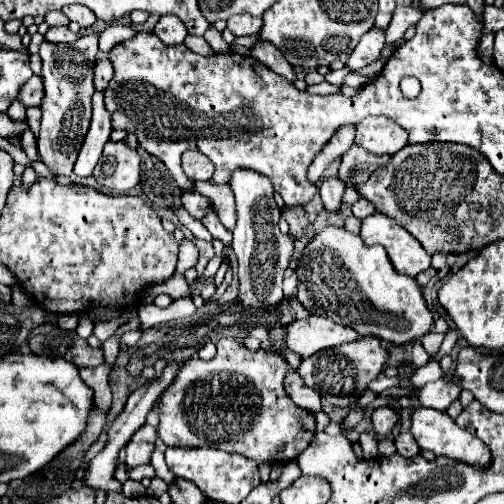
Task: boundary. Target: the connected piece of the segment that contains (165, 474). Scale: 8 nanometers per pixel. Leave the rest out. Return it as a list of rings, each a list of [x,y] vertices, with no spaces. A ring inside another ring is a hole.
[[[157,448],[154,450],[150,463],[153,465],[156,475],[162,478],[167,484],[171,484],[175,481],[175,476],[167,466],[162,450]]]

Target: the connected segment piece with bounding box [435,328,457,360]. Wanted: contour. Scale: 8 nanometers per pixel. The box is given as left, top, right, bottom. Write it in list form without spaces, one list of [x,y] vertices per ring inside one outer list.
[[[449,328],[449,330],[445,332],[445,340],[443,340],[443,346],[441,346],[441,350],[439,350],[439,354],[437,354],[435,358],[439,360],[443,354],[449,354],[449,352],[451,352],[451,348],[455,346],[455,342],[457,342],[457,328]]]

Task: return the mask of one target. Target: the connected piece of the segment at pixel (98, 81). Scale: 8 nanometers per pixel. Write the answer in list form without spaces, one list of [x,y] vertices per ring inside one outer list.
[[[97,60],[95,62],[95,72],[93,72],[95,90],[105,90],[111,78],[113,78],[113,66],[111,66],[111,62],[109,60]]]

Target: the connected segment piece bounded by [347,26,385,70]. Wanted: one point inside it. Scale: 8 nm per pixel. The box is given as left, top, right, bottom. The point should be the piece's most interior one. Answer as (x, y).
(367, 51)

